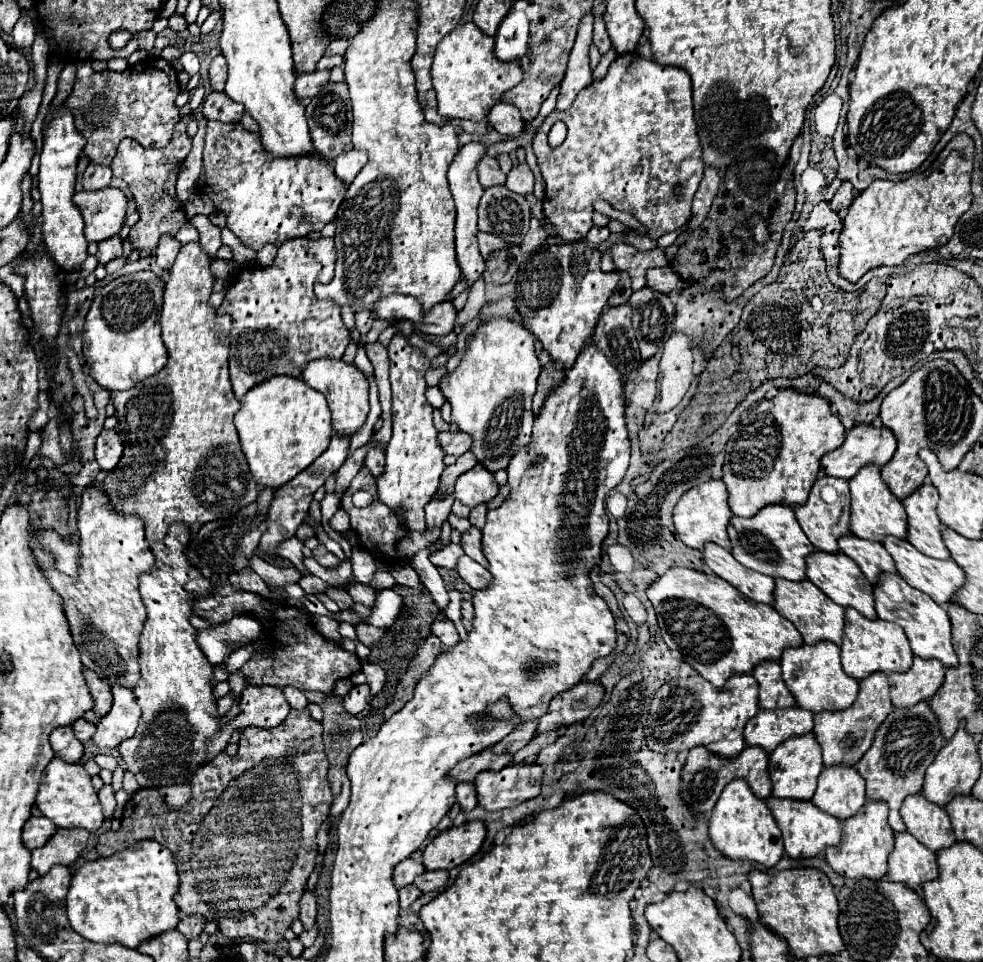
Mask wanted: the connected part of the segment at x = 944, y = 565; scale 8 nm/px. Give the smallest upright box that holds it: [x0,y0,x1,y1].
[883,536,965,606]

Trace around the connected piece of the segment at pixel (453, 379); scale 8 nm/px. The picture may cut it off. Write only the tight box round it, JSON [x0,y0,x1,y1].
[439,318,541,472]

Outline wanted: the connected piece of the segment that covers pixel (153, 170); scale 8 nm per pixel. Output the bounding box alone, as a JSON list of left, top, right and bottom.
[111,114,193,252]

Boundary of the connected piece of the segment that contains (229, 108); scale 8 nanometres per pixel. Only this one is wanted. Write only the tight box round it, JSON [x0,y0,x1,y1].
[201,92,245,122]

